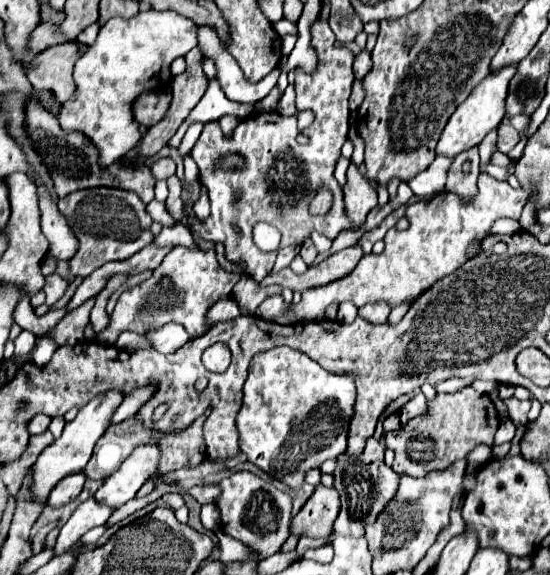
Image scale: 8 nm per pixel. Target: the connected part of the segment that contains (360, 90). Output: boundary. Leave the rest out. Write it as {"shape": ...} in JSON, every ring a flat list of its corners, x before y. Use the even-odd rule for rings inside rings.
{"shape":[[354,81,352,83,352,93,350,93,350,111,356,113,358,107,364,101,364,83,362,81]]}

